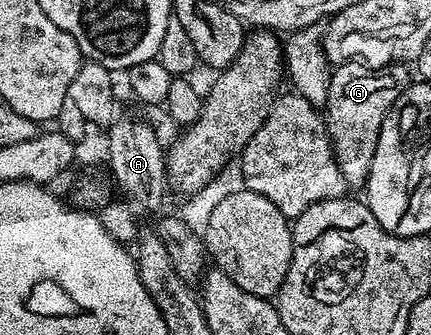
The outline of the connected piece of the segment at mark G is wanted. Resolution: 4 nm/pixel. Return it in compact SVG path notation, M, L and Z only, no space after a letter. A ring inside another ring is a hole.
M354 62L340 63L333 68L324 111L328 116L330 142L334 145L340 173L344 173L351 188L361 188L365 184L372 157L376 153L376 141L380 137L382 122L411 82L412 71L405 62L393 62L378 70Z

